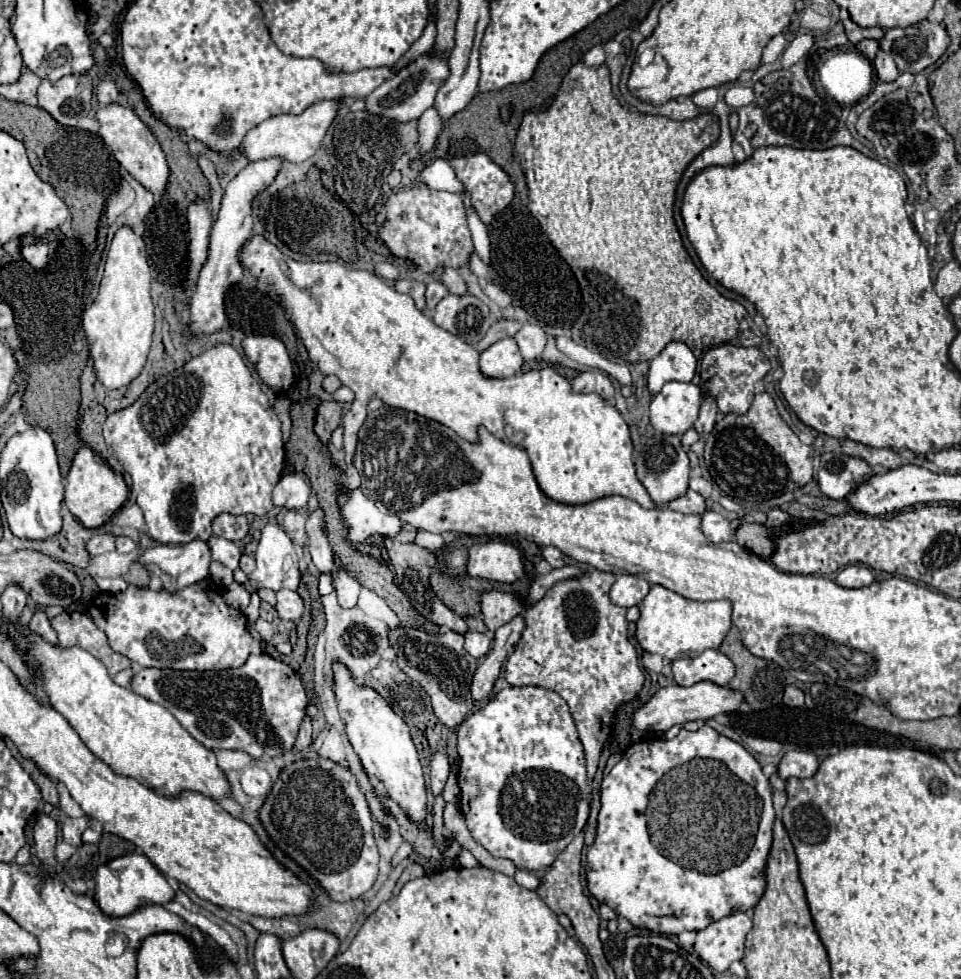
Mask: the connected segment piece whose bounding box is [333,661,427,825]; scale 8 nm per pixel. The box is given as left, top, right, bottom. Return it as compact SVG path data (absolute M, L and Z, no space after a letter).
M335 661L333 663L333 683L335 683L335 697L339 705L341 719L345 723L347 737L359 755L365 771L369 777L377 781L377 785L383 789L389 799L393 799L413 823L423 825L427 821L427 809L425 809L425 781L423 781L423 771L421 763L415 751L415 745L409 735L407 723L395 715L391 705L371 687L361 687L355 683L351 671Z

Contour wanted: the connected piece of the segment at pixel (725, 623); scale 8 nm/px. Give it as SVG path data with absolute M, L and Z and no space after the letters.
M653 585L645 599L639 603L641 617L637 621L637 641L643 651L657 653L663 659L679 659L679 657L695 657L705 649L717 649L729 627L731 627L731 603L729 601L691 601L675 591L669 591L661 585Z

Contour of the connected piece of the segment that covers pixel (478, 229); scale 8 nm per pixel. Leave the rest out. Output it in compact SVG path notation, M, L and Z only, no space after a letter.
M469 211L469 229L473 233L473 245L475 245L477 255L481 257L481 261L485 265L491 265L491 241L489 241L489 235L487 235L485 225L479 223L479 217L473 211Z

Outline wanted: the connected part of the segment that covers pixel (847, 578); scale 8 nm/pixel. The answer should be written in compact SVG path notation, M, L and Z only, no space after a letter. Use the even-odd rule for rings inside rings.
M847 565L835 579L837 585L847 587L847 589L857 589L873 583L873 573L865 565Z

